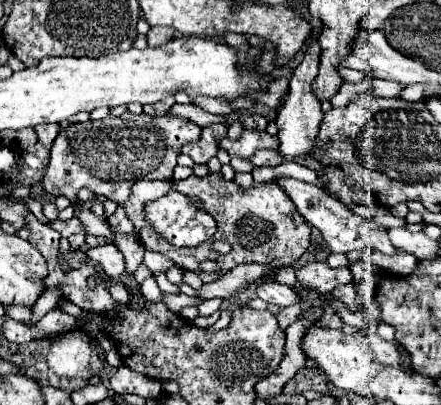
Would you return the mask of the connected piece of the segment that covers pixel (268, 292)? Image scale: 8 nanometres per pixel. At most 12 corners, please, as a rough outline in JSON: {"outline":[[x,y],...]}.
{"outline":[[260,283],[256,295],[272,305],[298,303],[288,285]]}

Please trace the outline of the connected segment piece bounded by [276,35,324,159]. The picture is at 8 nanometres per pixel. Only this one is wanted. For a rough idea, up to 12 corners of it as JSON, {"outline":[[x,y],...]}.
{"outline":[[310,43],[276,115],[280,153],[312,153],[324,113],[310,95],[320,47]]}

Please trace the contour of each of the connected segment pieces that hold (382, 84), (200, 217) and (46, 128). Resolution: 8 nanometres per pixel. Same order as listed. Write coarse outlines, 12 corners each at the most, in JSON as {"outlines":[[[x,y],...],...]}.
{"outlines":[[[372,81],[374,97],[398,97],[402,87],[390,81]],[[186,195],[148,203],[146,219],[178,247],[198,247],[216,223]],[[60,125],[36,127],[38,141],[52,147]]]}

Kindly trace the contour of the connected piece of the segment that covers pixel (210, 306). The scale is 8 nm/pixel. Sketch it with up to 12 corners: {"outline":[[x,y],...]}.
{"outline":[[210,299],[198,305],[200,315],[212,315],[224,299]]}

